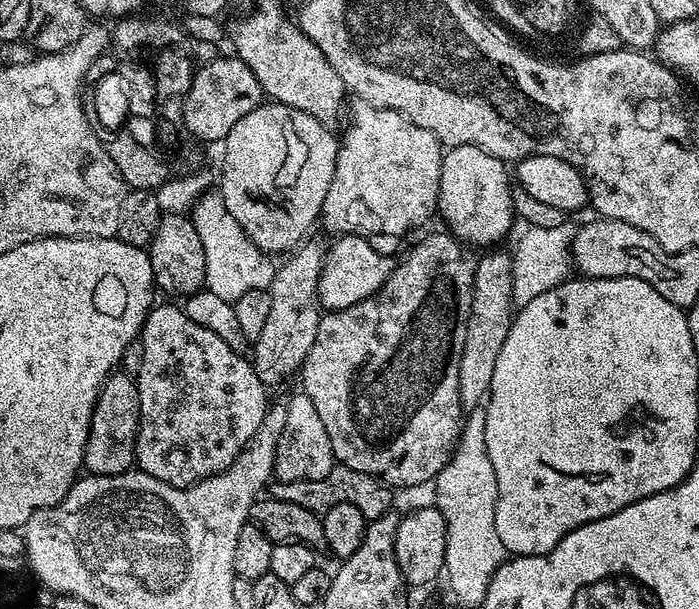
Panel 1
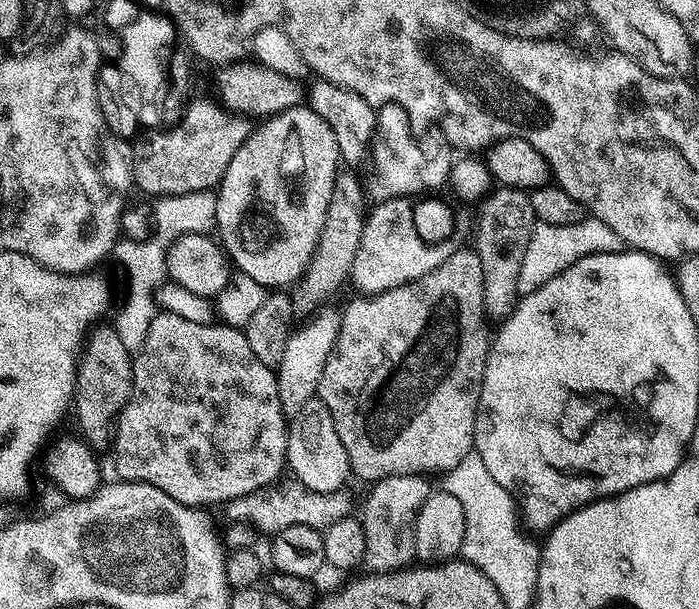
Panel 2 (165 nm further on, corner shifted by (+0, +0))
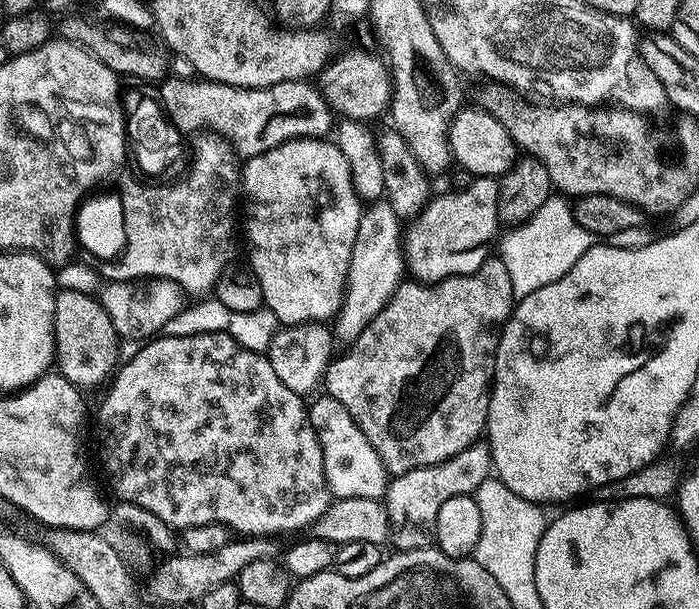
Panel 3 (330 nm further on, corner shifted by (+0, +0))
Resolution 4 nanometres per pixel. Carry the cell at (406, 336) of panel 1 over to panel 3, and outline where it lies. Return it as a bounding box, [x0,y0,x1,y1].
[323,254,514,477]

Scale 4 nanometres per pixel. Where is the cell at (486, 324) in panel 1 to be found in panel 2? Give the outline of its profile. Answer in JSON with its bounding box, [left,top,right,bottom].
[474,187,538,318]

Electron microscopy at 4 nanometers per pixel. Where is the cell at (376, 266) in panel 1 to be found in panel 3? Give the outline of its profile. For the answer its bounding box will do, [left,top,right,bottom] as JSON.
[402,176,502,284]

